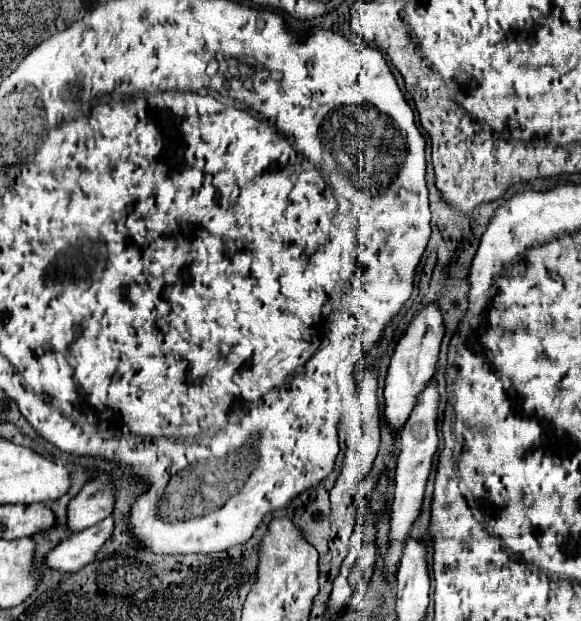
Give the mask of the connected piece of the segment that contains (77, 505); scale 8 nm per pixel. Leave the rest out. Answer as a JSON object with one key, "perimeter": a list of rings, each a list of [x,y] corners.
{"perimeter":[[[105,472],[99,478],[85,484],[85,488],[69,502],[69,530],[81,532],[103,518],[111,516],[115,508],[115,486],[111,476]]]}

